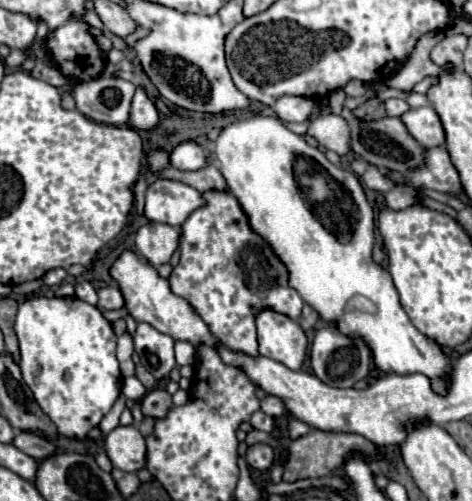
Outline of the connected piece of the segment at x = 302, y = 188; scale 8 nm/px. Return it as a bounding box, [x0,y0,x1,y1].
[214,116,450,394]

